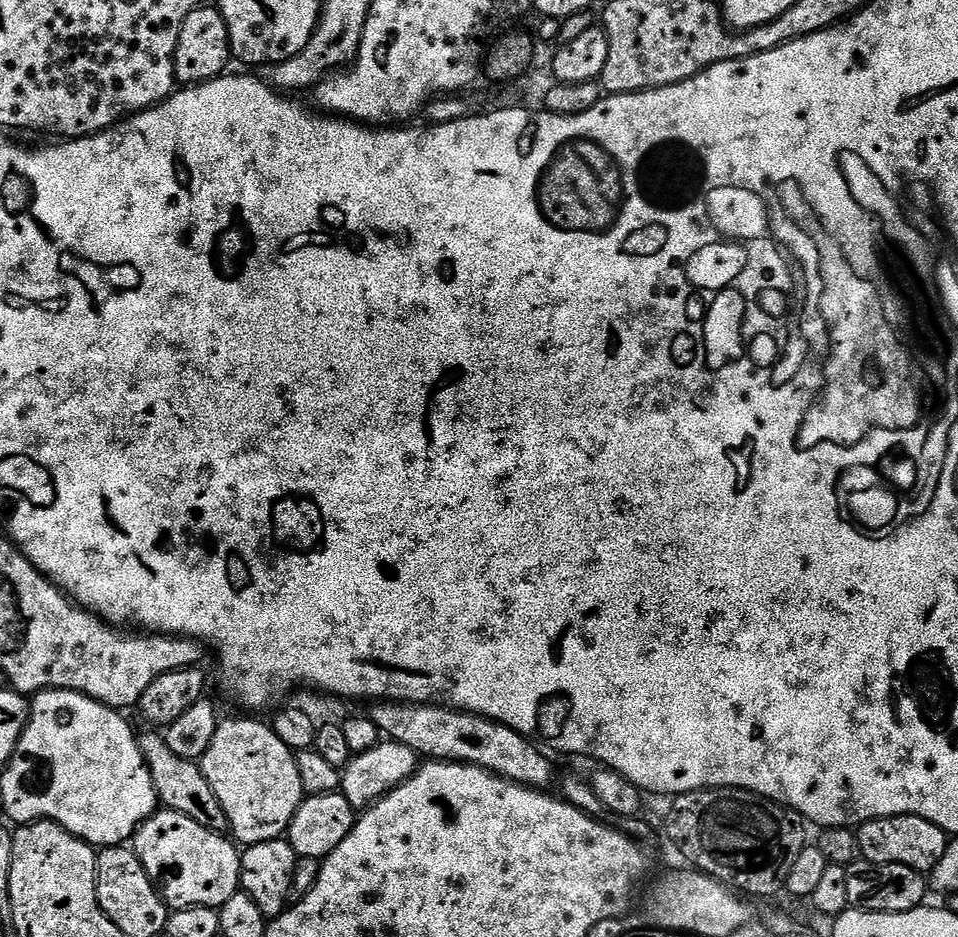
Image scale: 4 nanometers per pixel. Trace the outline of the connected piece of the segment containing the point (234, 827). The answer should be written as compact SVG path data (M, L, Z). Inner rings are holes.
M221 719L216 726L214 742L210 742L210 750L206 750L198 763L206 782L210 782L210 790L214 790L214 798L222 806L224 816L228 819L228 828L237 845L249 846L281 839L306 799L302 777L296 765L296 753L286 746L286 742L282 742L282 738L278 738L278 734L274 734L267 723Z

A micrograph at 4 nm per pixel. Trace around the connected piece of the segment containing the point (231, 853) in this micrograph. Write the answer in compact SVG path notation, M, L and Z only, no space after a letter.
M157 810L136 829L130 847L142 862L146 874L152 880L160 897L169 909L177 908L214 908L219 910L235 892L241 891L240 862L241 853L237 845L227 835L213 832L212 829L186 818L186 814L171 810Z

